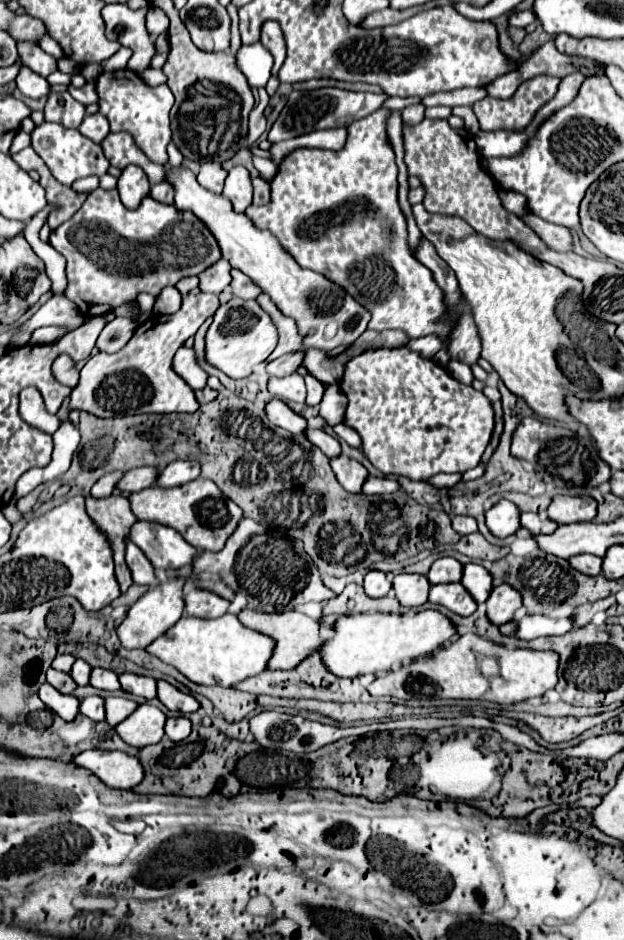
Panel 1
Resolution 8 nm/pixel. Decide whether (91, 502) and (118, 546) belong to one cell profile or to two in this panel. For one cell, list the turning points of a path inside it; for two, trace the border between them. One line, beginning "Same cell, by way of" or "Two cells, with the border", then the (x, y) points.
Same cell, by way of (105, 523)

